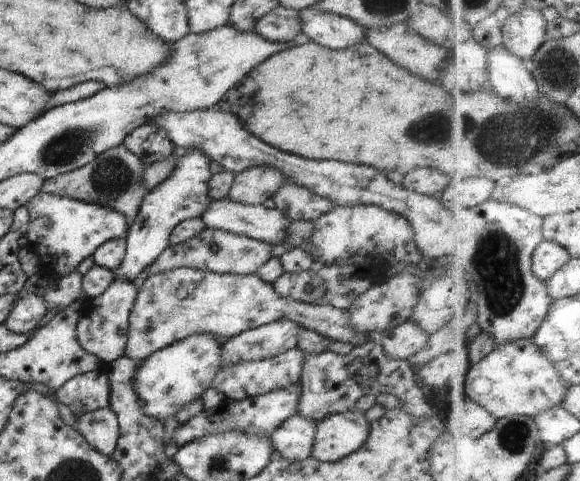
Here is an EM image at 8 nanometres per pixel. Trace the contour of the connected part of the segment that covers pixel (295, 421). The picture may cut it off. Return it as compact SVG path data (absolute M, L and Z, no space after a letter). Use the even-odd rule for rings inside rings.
M296 413L269 436L269 441L284 459L301 461L311 456L316 429L317 423Z

